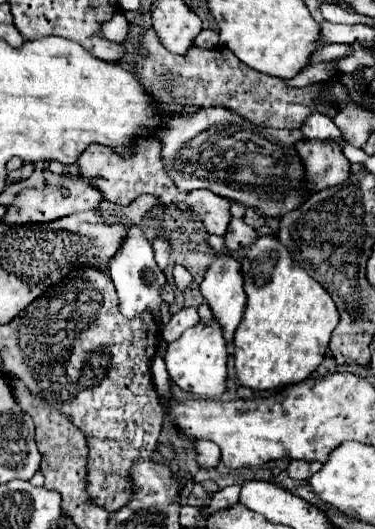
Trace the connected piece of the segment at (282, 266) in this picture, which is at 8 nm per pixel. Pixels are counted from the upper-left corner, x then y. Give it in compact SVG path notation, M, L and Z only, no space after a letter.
M261 236L257 242L253 242L249 246L249 252L241 258L241 264L245 276L247 306L243 314L243 324L237 326L233 336L235 374L239 382L253 390L273 390L305 380L323 362L329 348L331 332L339 322L339 312L333 298L317 280L313 280L303 268L299 268L291 260L289 252L273 236Z

